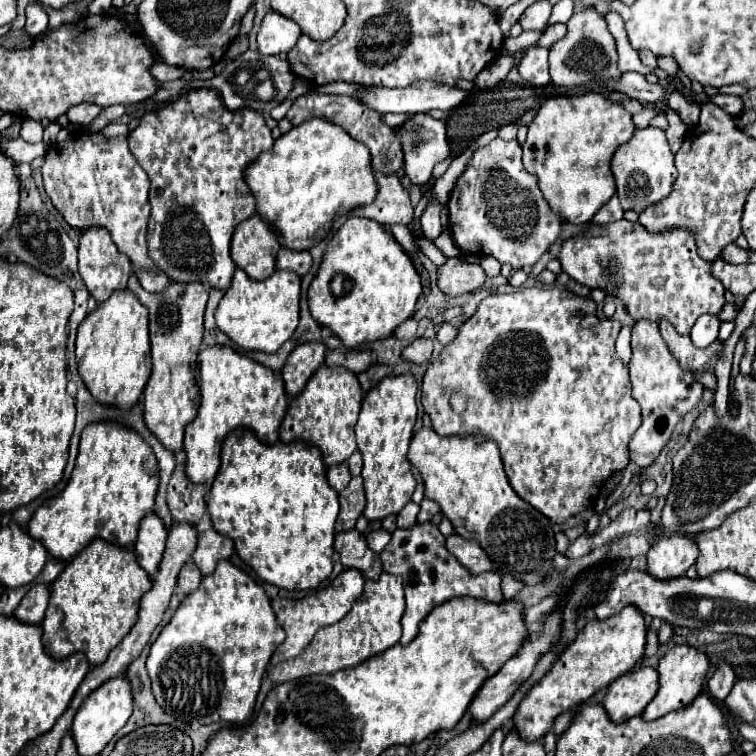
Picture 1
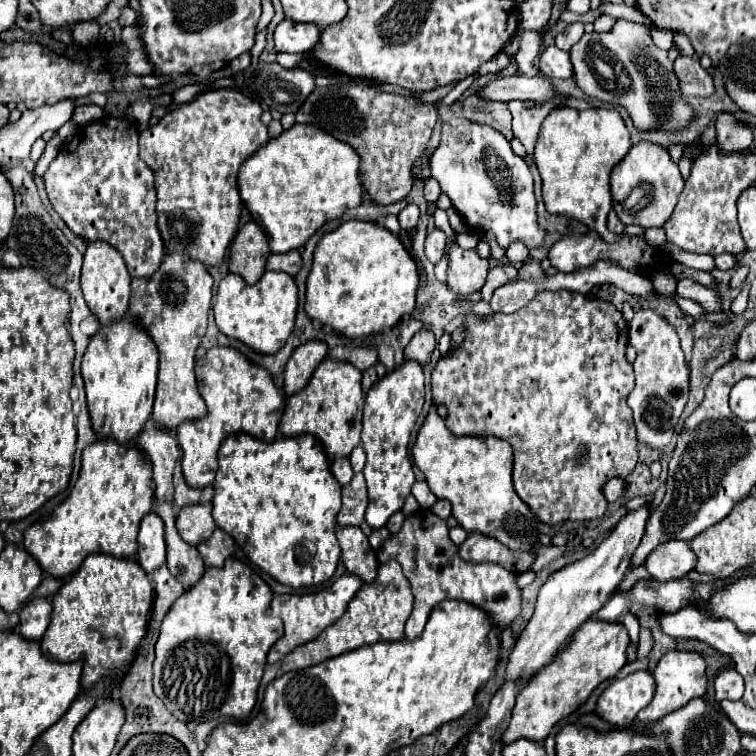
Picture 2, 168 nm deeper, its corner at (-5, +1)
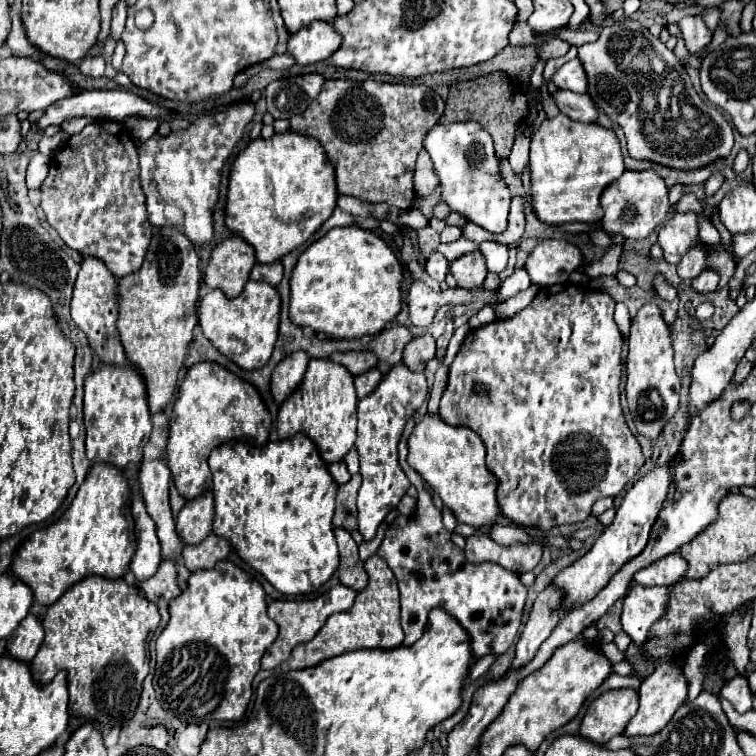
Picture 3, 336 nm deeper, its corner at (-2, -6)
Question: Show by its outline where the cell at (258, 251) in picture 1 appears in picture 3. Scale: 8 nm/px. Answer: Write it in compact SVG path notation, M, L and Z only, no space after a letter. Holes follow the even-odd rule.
M230 236L212 250L204 270L204 284L208 288L220 288L226 298L236 298L248 282L248 272L254 262L254 248L242 238Z

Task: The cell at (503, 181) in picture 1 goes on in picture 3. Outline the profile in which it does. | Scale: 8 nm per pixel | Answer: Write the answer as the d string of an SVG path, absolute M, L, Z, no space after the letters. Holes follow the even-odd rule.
M466 120L466 122L454 122L454 124L436 124L424 138L424 150L430 154L434 162L434 170L440 176L440 188L442 188L442 200L450 204L454 212L460 212L476 226L488 230L488 232L504 232L508 226L508 210L510 210L510 192L502 182L500 176L500 164L494 154L494 142L488 130L480 122Z

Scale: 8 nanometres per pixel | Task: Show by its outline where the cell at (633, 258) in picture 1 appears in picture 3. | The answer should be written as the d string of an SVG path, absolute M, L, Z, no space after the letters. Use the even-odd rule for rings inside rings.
M542 240L528 256L524 270L532 284L544 288L566 282L584 262L580 250L566 240Z

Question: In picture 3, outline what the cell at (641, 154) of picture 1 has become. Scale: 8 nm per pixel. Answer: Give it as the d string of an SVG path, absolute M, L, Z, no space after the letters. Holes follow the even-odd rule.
M626 170L618 180L614 180L602 192L600 206L604 210L604 218L602 218L604 232L610 234L610 236L622 234L628 240L646 238L670 214L666 184L652 170L646 170L646 172L630 172L630 170Z

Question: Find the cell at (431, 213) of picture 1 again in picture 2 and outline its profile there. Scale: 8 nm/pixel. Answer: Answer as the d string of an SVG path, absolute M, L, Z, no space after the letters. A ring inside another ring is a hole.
M437 227L427 235L427 239L425 239L425 253L427 253L427 257L429 257L431 263L437 263L443 257L445 243L447 243L447 237Z

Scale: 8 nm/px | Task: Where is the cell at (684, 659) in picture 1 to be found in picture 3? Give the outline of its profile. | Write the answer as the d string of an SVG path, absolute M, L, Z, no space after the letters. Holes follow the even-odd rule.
M670 662L658 664L656 670L648 678L644 678L640 684L640 690L638 690L640 708L638 708L636 716L624 728L624 736L654 736L654 734L658 734L668 724L668 720L674 716L674 712L684 704L686 692L688 692L688 684L686 684L684 674Z

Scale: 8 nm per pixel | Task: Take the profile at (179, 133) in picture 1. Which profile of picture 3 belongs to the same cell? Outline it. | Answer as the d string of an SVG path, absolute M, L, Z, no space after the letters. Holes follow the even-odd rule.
M238 102L198 118L186 130L170 132L170 136L154 134L150 140L138 146L140 180L146 194L146 208L152 226L174 226L184 232L196 246L212 240L212 210L220 192L222 168L240 142L252 116L254 106L248 102Z

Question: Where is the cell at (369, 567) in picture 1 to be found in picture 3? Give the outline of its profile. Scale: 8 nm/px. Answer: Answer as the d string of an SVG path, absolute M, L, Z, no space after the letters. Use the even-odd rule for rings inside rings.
M334 528L334 534L340 548L340 566L338 566L340 584L360 592L366 588L368 578L364 572L364 562L358 556L358 546L352 540L352 534L348 534L344 528Z

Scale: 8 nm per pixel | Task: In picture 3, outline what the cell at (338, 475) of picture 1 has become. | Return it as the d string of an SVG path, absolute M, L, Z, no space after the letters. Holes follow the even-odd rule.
M334 462L334 464L328 466L328 470L330 470L330 474L334 476L334 480L338 484L346 484L350 480L350 472L348 472L348 468L346 468L344 462Z

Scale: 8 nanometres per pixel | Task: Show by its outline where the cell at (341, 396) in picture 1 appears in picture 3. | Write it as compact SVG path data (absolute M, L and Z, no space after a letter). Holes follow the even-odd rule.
M312 358L300 386L280 406L276 420L278 436L284 440L296 432L304 432L318 446L326 464L342 460L356 440L356 404L358 398L354 390L354 376L342 364Z

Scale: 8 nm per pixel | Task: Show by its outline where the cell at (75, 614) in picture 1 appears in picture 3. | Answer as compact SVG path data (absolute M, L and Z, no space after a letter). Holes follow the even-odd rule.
M86 576L78 584L74 584L56 604L52 604L44 616L46 638L30 662L30 672L36 684L44 686L56 676L60 670L68 674L68 692L70 692L70 708L72 716L84 716L100 726L124 726L132 720L140 694L142 682L148 676L146 662L146 640L156 632L160 624L160 614L156 604L152 604L146 596L140 596L136 586L128 586L124 580L108 580L102 576Z

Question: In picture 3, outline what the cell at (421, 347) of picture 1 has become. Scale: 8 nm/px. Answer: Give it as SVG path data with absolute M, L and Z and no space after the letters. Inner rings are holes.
M422 334L410 340L410 344L404 350L402 362L408 366L412 372L424 372L426 362L436 356L436 342L430 334Z

